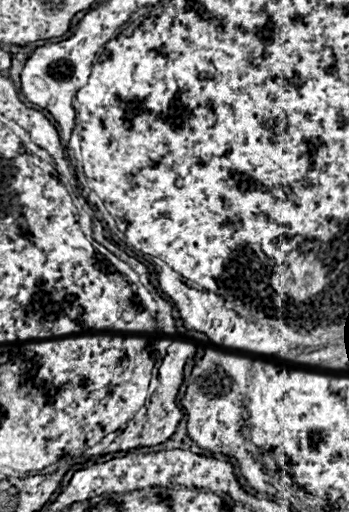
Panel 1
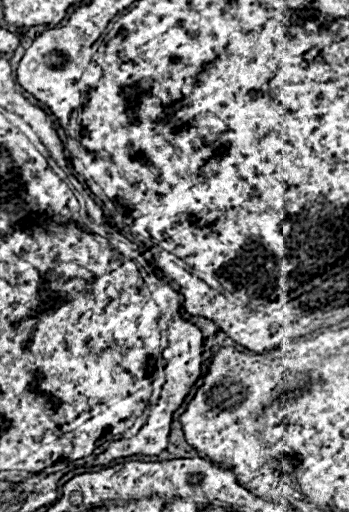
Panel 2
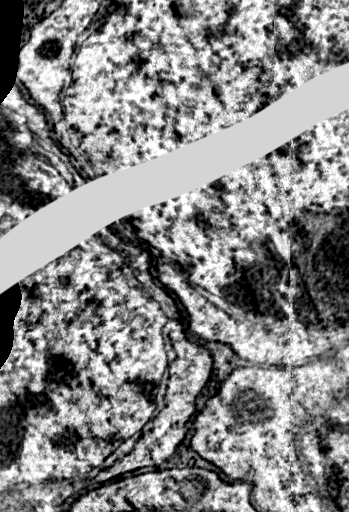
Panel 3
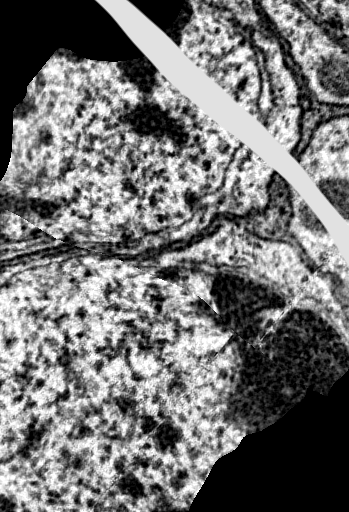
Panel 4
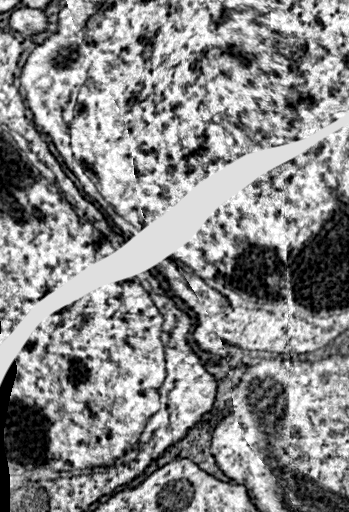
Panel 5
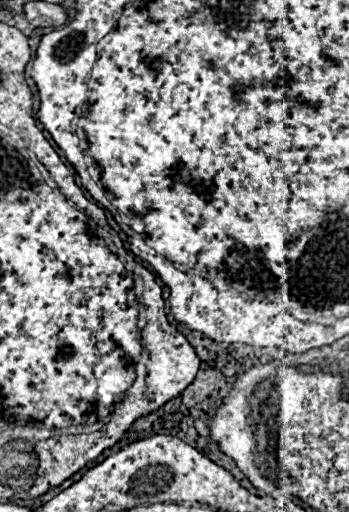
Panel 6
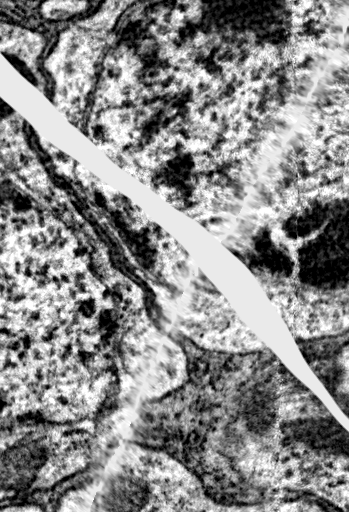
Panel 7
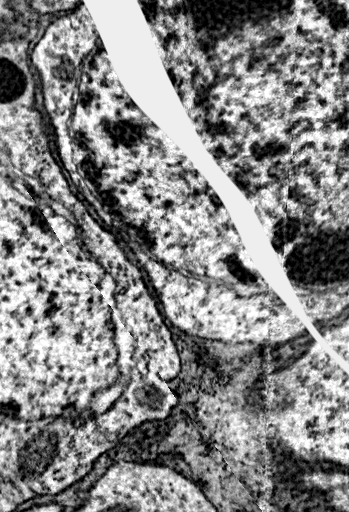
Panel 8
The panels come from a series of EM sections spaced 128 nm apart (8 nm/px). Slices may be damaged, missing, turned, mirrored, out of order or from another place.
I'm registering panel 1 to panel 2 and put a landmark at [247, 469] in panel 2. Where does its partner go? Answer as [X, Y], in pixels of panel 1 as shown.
[249, 457]

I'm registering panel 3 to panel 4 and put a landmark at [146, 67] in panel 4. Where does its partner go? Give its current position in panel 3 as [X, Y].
[31, 414]

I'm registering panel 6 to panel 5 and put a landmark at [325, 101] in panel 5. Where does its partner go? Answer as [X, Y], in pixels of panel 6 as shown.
[333, 114]

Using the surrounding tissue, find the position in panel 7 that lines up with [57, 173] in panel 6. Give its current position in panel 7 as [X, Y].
[45, 189]

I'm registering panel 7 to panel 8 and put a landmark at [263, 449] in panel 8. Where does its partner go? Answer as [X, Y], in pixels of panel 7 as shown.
[276, 452]

